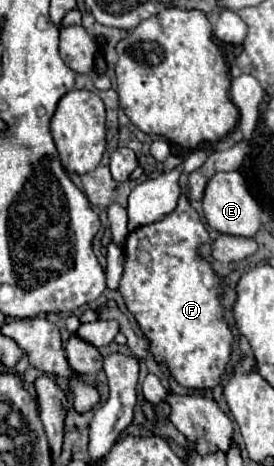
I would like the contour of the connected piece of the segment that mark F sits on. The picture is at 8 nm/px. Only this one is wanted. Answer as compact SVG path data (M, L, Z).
M181 197L175 211L163 221L143 225L129 233L125 241L125 271L119 291L135 315L141 331L151 343L151 351L159 363L165 363L171 375L183 387L215 387L221 381L221 373L231 355L231 331L223 321L223 307L217 299L221 293L219 277L211 271L211 265L197 257L197 245L207 243L209 235L203 227L197 211L191 203Z

